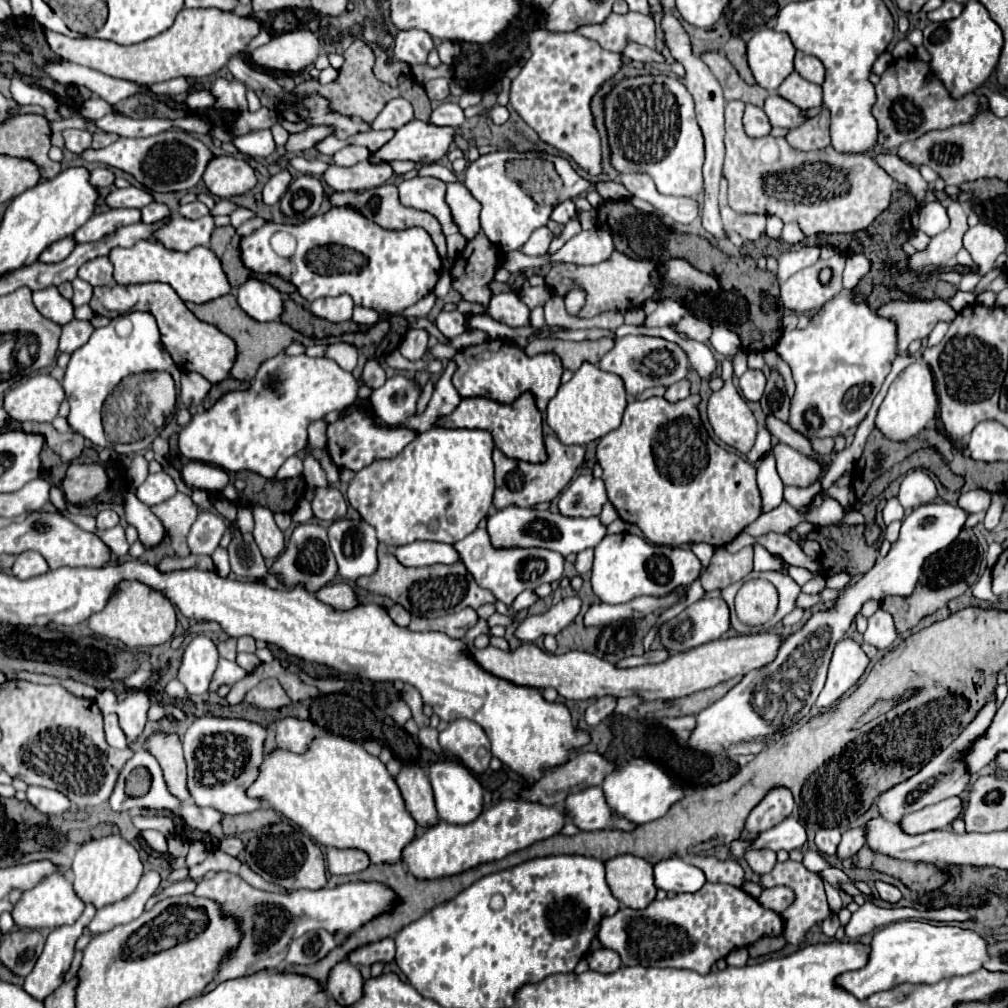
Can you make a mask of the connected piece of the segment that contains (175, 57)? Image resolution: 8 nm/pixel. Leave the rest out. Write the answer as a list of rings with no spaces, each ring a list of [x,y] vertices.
[[[181,9],[173,27],[141,41],[137,45],[117,45],[113,41],[89,39],[89,37],[65,37],[61,33],[45,31],[45,39],[51,51],[67,61],[93,67],[109,77],[127,79],[145,87],[169,81],[173,77],[201,79],[217,73],[231,55],[245,51],[249,41],[259,33],[259,23],[249,17],[237,17],[219,9]]]

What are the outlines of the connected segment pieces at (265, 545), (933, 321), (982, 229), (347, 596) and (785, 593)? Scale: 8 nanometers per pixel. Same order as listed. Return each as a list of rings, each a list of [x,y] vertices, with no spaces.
[[[255,505],[255,529],[253,537],[261,549],[265,559],[277,559],[285,549],[285,537],[277,523],[273,521],[273,513],[267,507]]]
[[[897,299],[883,305],[877,313],[897,323],[899,353],[905,353],[911,341],[925,339],[939,321],[951,323],[957,317],[957,311],[943,299]]]
[[[979,223],[975,227],[969,227],[965,233],[963,247],[977,263],[978,272],[987,273],[993,267],[995,259],[1005,251],[1005,237],[994,225]]]
[[[329,583],[329,585],[321,587],[319,591],[315,591],[315,597],[321,603],[325,603],[337,611],[349,611],[359,605],[359,597],[357,597],[355,589],[347,583]]]
[[[753,571],[749,577],[771,579],[771,583],[777,587],[777,591],[779,591],[779,607],[777,607],[777,613],[773,615],[771,625],[769,625],[769,627],[775,627],[787,613],[791,613],[795,609],[795,599],[797,599],[801,587],[789,575],[781,575],[777,571],[767,571],[767,573],[755,573]]]

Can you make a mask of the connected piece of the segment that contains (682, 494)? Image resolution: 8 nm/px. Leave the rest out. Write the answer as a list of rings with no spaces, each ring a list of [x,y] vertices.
[[[693,395],[693,397],[687,397],[683,401],[677,401],[677,403],[667,403],[663,397],[651,397],[647,401],[629,401],[627,409],[625,409],[625,415],[623,415],[623,423],[619,429],[607,433],[599,445],[597,445],[597,461],[599,465],[603,467],[603,483],[605,483],[605,489],[607,489],[607,497],[609,501],[615,505],[619,517],[627,523],[633,523],[637,525],[645,539],[653,545],[669,545],[669,547],[679,547],[679,545],[689,545],[689,543],[709,543],[713,547],[725,547],[729,545],[749,523],[753,523],[759,515],[761,515],[761,493],[759,493],[759,487],[755,483],[755,467],[747,461],[743,461],[739,455],[735,453],[729,453],[725,451],[723,447],[719,447],[703,429],[701,421],[699,421],[699,413],[697,413],[697,401],[699,401],[699,395]]]

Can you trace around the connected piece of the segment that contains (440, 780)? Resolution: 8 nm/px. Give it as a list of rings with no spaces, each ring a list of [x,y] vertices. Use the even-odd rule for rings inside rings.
[[[443,757],[435,763],[431,763],[429,781],[431,781],[433,793],[435,793],[435,807],[437,807],[439,819],[443,819],[447,823],[455,823],[455,825],[465,825],[465,823],[477,819],[477,815],[483,809],[483,787],[465,765],[457,763],[455,759]]]

